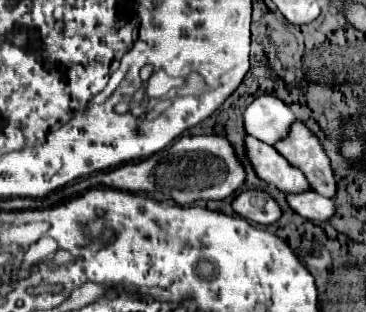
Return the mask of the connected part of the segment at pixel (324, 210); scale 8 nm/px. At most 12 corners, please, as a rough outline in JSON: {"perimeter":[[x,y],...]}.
{"perimeter":[[312,190],[286,194],[296,214],[328,222],[334,202]]}

